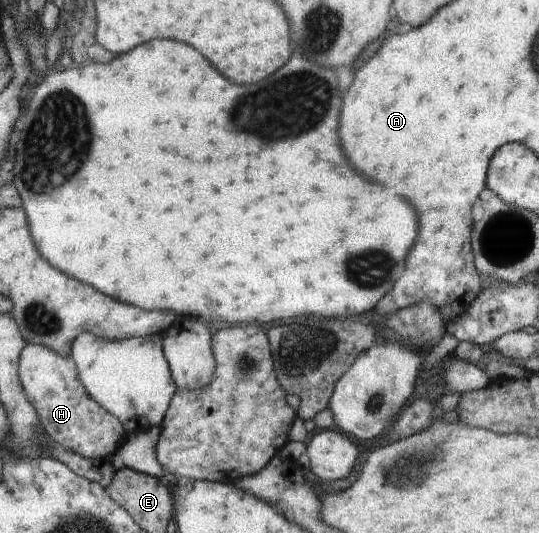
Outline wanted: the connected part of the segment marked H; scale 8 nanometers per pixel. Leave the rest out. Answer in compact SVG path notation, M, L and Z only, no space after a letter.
M29 343L21 351L18 375L42 429L48 438L57 441L65 449L93 460L97 457L106 459L111 458L127 441L128 434L120 420L105 411L97 401L93 401L81 385L77 365L71 355L65 357L45 345Z

